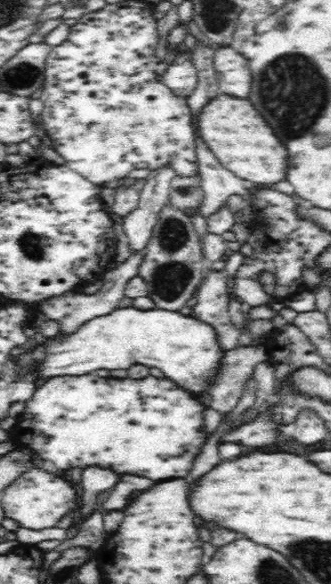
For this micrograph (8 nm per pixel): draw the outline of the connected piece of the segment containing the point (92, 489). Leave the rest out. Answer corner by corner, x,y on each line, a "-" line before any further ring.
97,465
83,469
83,475
81,475
81,487
83,487
81,513
83,513
83,519
93,513
93,505
95,505
99,493
111,489
113,481
119,481
119,475
113,471
103,471
103,467
97,467

